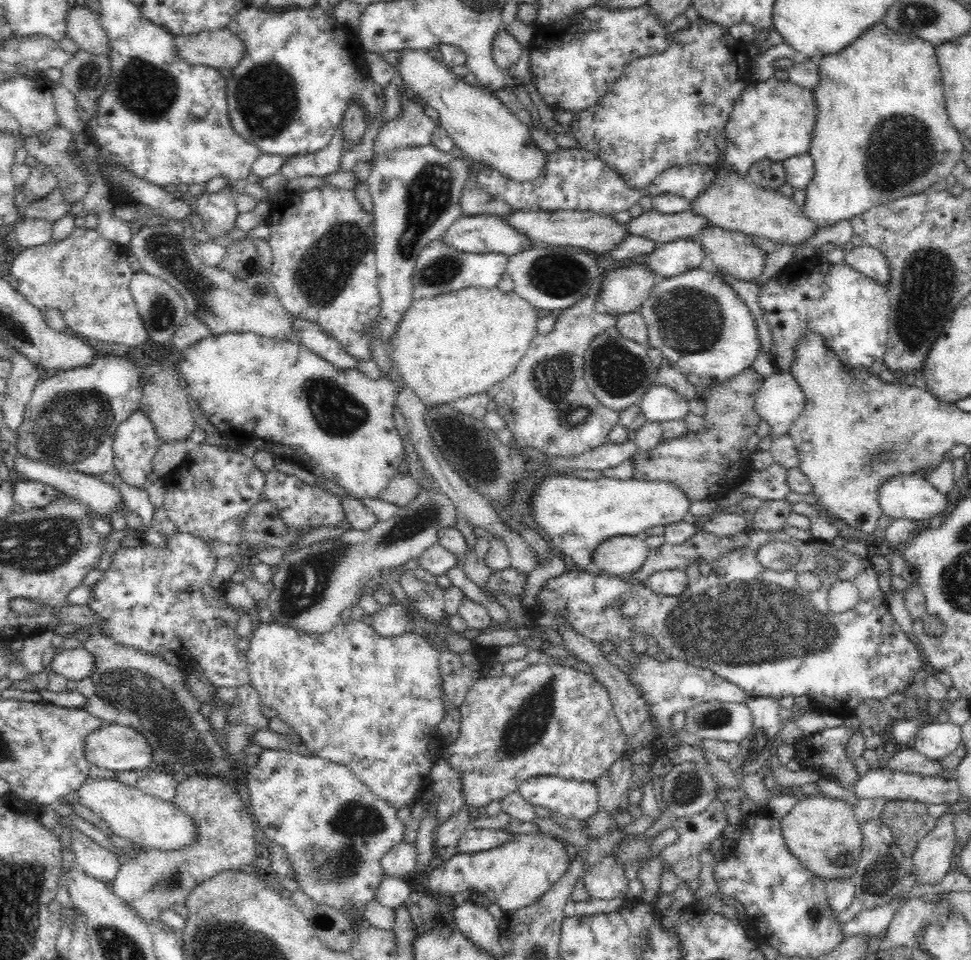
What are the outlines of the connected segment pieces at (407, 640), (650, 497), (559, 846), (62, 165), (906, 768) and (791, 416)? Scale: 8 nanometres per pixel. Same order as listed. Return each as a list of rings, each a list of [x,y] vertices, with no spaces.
[[[352,619],[348,624],[342,622],[335,624],[333,629],[319,635],[294,627],[280,626],[275,622],[260,622],[258,626],[252,628],[252,638],[248,640],[249,648],[246,651],[246,657],[248,657],[251,685],[258,692],[260,702],[272,708],[282,721],[290,725],[293,732],[300,735],[301,744],[305,750],[327,761],[346,766],[375,796],[383,798],[396,810],[409,807],[415,799],[419,799],[420,786],[424,784],[426,778],[430,777],[430,768],[443,758],[446,752],[444,738],[438,733],[438,725],[447,714],[447,700],[445,700],[447,697],[439,670],[439,650],[426,637],[408,630],[398,636],[385,637],[376,633],[372,625],[365,624],[362,620]]]
[[[549,475],[539,484],[531,496],[530,507],[534,520],[550,536],[550,544],[565,557],[571,567],[577,570],[588,568],[592,564],[592,556],[598,545],[607,538],[618,535],[643,535],[646,528],[680,522],[688,512],[690,499],[682,489],[674,483],[664,481],[643,481],[634,477],[619,480],[601,476],[597,479],[582,479],[570,475]]]
[[[518,833],[513,837],[482,852],[457,852],[442,865],[432,868],[423,877],[423,885],[428,892],[438,891],[455,895],[458,892],[469,891],[484,894],[490,902],[500,906],[504,913],[532,904],[538,900],[560,877],[568,870],[572,856],[566,851],[566,846],[558,839],[545,833]]]
[[[58,122],[48,130],[27,137],[22,144],[30,155],[56,176],[58,187],[64,193],[64,201],[70,206],[84,198],[91,186],[86,172],[70,159],[68,146],[73,138],[72,132]]]
[[[912,745],[903,747],[900,751],[896,752],[888,762],[884,763],[883,767],[905,773],[934,777],[940,777],[940,774],[944,772],[942,763],[938,763],[938,760],[926,758]]]
[[[773,372],[767,376],[762,383],[762,388],[758,390],[755,400],[756,412],[766,421],[770,428],[770,433],[758,443],[758,452],[768,452],[773,438],[785,435],[789,432],[794,419],[804,410],[805,396],[798,384],[798,381],[789,372]]]

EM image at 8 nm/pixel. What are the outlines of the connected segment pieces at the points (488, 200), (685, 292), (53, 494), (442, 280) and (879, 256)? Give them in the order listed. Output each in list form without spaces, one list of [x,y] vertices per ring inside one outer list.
[[[469,176],[461,197],[462,215],[494,215],[506,217],[512,215],[515,209],[509,206],[504,200],[492,198],[490,195],[478,189],[476,177]]]
[[[698,267],[676,276],[660,278],[654,283],[650,296],[641,304],[641,310],[647,325],[650,346],[661,350],[661,354],[672,364],[674,370],[699,376],[701,387],[722,384],[728,378],[734,378],[742,370],[750,368],[761,351],[757,323],[749,307],[729,282],[722,280],[719,273]]]
[[[23,479],[15,481],[14,484],[14,504],[18,503],[24,510],[31,508],[42,508],[54,498],[62,496],[63,492],[60,489],[54,488],[42,482]]]
[[[434,240],[422,248],[418,262],[411,274],[412,296],[414,299],[434,298],[473,286],[494,288],[499,276],[506,271],[508,257],[501,253],[468,254],[447,246],[443,240]]]
[[[863,243],[846,252],[844,262],[862,274],[873,278],[876,282],[886,285],[890,280],[888,261],[880,250]]]

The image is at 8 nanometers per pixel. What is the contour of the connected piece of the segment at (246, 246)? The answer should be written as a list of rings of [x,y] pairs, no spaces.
[[[244,238],[244,240],[235,240],[226,249],[224,260],[219,263],[222,267],[236,277],[246,278],[250,273],[260,272],[261,259],[258,250],[254,245],[254,240]]]

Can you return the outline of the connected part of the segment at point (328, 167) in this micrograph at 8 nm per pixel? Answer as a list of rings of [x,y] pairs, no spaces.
[[[342,126],[337,128],[328,146],[310,154],[294,154],[280,166],[280,175],[287,179],[287,183],[301,176],[324,177],[337,173],[340,168],[340,157],[344,153],[342,148]]]

